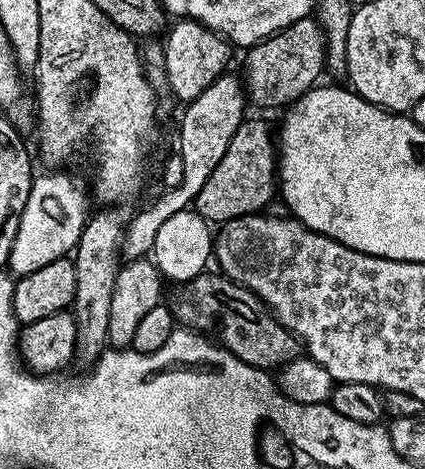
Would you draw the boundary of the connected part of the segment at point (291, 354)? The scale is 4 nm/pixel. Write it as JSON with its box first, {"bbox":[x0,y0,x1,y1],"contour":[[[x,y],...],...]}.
{"bbox":[167,273,302,371],"contour":[[[220,273],[209,274],[196,275],[191,281],[176,284],[170,295],[168,292],[167,305],[182,328],[215,337],[216,342],[239,357],[239,361],[260,367],[262,371],[285,367],[302,354],[297,336],[292,335],[260,299]]]}

